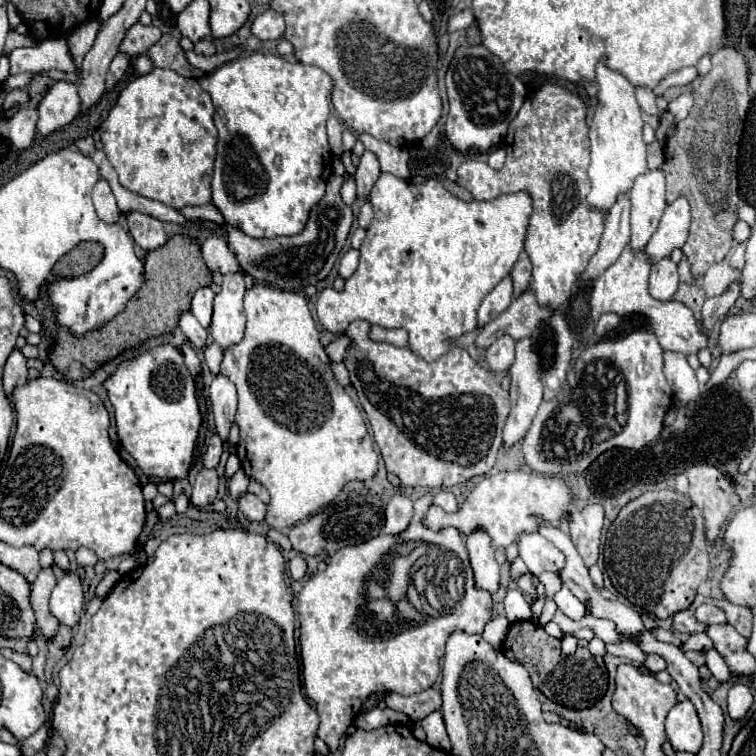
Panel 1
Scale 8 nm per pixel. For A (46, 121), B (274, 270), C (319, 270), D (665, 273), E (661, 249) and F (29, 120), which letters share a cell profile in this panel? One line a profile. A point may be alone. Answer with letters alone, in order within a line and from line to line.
A
B C
D
E
F

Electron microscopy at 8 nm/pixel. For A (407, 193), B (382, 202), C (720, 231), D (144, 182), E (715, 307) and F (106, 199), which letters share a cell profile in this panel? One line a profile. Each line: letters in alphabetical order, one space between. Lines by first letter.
A B
C
D
E
F

